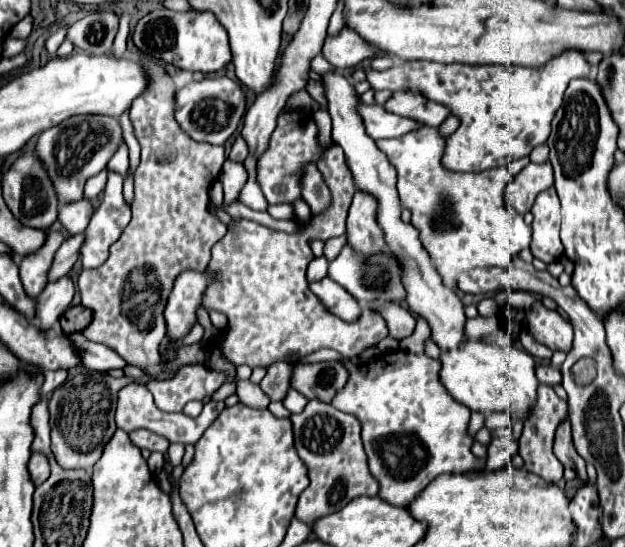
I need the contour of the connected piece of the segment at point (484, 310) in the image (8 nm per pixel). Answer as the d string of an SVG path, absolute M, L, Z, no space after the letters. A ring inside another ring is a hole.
M493 297L483 298L477 306L479 315L489 316L491 314L496 314L498 311L498 305Z

